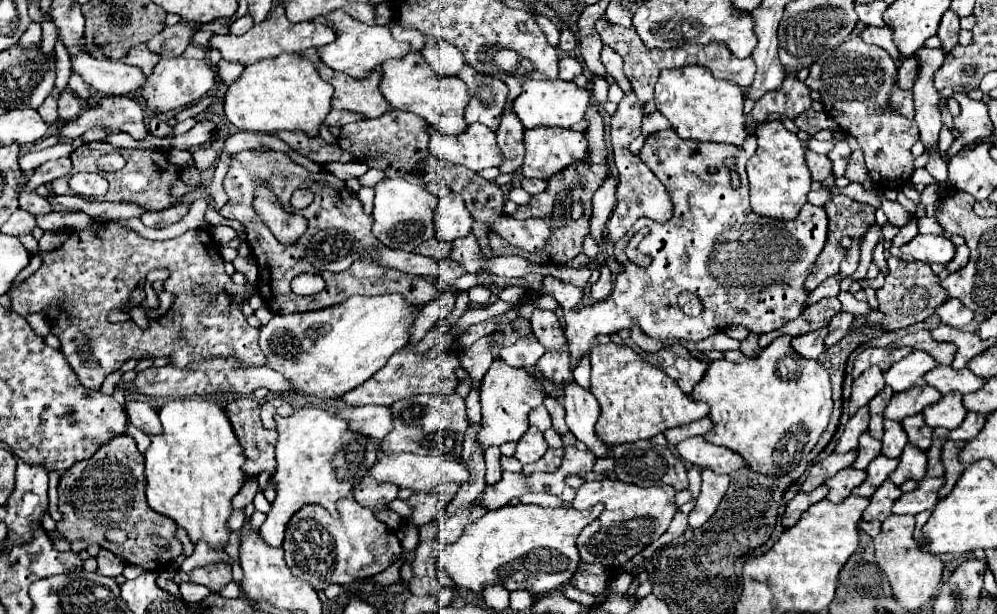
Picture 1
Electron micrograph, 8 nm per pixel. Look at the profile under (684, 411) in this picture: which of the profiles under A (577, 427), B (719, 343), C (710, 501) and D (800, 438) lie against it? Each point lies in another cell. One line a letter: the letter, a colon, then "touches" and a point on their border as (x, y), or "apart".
A: touches (597, 419)
B: apart
C: apart
D: touches (702, 402)

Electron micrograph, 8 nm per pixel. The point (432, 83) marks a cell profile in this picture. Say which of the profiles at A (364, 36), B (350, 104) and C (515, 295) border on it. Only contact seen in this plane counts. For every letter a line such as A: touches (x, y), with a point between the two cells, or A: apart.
A: touches (392, 59)
B: touches (380, 89)
C: apart

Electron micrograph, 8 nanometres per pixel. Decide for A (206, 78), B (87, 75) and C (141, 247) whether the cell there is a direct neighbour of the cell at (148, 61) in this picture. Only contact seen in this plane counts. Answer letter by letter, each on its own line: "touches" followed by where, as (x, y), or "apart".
A: touches (153, 68)
B: touches (135, 66)
C: apart

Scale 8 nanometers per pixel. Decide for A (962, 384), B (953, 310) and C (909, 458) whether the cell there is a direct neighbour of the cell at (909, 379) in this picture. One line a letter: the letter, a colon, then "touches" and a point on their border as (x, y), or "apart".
A: touches (927, 372)
B: apart
C: apart

